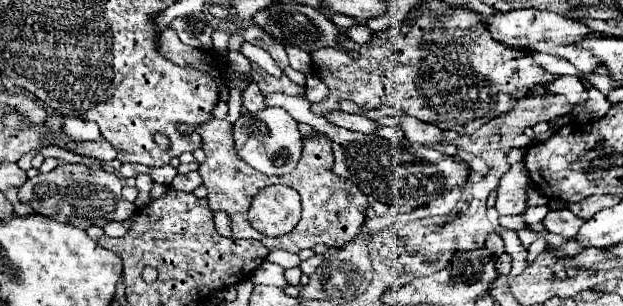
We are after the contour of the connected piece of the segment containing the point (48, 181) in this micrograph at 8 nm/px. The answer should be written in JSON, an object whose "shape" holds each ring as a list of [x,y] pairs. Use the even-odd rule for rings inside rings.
{"shape":[[[61,164],[49,174],[39,174],[35,178],[29,178],[17,192],[19,202],[31,206],[37,214],[49,216],[63,224],[73,224],[81,230],[87,230],[89,226],[103,228],[111,220],[125,220],[129,218],[137,208],[135,204],[127,202],[121,196],[123,180],[105,170],[93,170],[85,164]]]}

